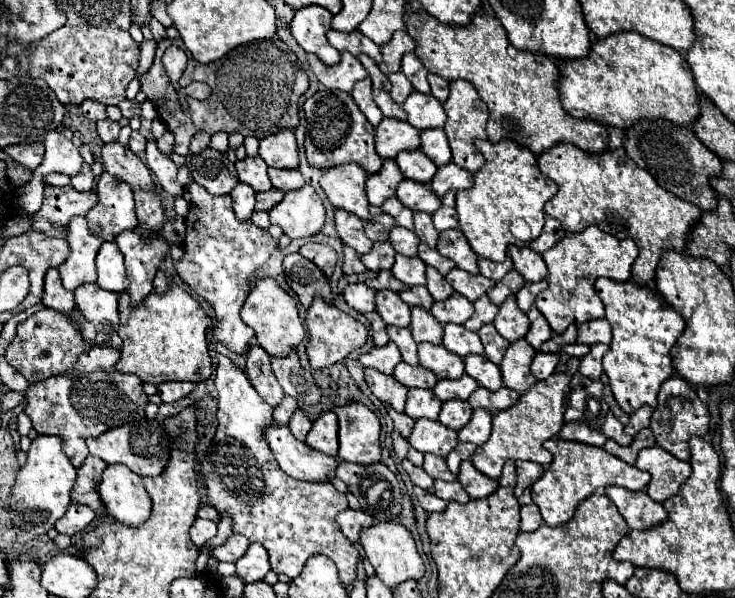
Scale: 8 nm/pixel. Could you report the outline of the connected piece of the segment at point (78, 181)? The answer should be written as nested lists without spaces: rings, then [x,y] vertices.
[[[83,163],[81,171],[75,177],[71,177],[71,185],[77,191],[91,191],[93,189],[93,181],[95,181],[95,177],[93,177],[91,165],[87,165],[87,163]]]

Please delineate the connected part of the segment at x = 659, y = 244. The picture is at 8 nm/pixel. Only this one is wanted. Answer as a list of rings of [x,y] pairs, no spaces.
[[[557,145],[537,161],[541,173],[559,189],[555,197],[545,203],[545,213],[555,217],[565,231],[575,233],[597,225],[605,233],[625,235],[635,241],[639,255],[633,263],[631,281],[639,285],[653,281],[663,251],[687,251],[687,233],[697,225],[703,211],[659,187],[645,169],[627,157],[625,149],[607,149],[599,155],[589,155],[573,145]]]

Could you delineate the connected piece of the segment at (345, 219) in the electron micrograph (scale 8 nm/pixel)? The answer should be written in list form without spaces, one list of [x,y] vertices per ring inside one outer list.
[[[343,209],[335,211],[335,227],[339,237],[343,239],[345,245],[353,247],[359,255],[369,253],[369,249],[373,247],[373,241],[365,235],[363,231],[363,221]]]

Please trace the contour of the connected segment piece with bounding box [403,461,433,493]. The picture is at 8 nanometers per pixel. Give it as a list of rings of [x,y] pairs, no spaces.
[[[403,461],[403,469],[405,469],[405,473],[411,477],[413,485],[417,485],[417,487],[433,493],[433,479],[431,479],[421,467],[415,467],[411,461]]]

